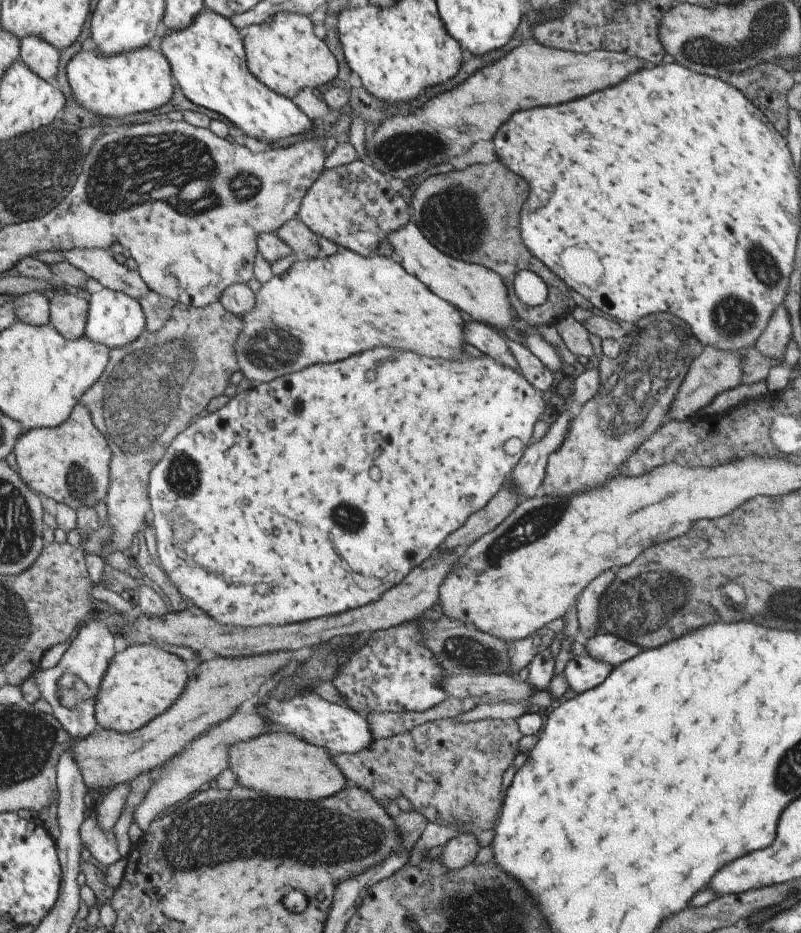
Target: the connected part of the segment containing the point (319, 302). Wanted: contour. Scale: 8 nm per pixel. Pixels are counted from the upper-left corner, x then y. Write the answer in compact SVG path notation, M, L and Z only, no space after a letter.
M341 248L334 256L326 256L324 258L308 258L301 257L290 268L280 276L273 276L268 282L262 283L258 292L254 293L254 308L250 312L244 314L242 321L242 332L236 338L236 346L234 352L236 360L238 360L238 369L242 370L246 380L252 380L254 384L267 383L275 378L292 374L304 370L306 367L318 364L318 362L336 362L342 358L348 358L352 354L364 352L368 348L374 346L392 346L392 348L400 348L400 350L414 350L420 354L428 354L428 356L442 356L442 358L460 358L464 352L464 324L461 312L456 306L446 302L437 294L434 294L425 284L422 284L416 276L408 274L402 264L397 262L393 256L386 257L384 255L375 255L372 258L364 258L360 254L356 254L351 250Z

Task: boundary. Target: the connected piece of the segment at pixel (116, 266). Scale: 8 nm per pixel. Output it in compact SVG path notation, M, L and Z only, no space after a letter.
M74 248L68 252L59 252L72 266L79 268L89 277L98 280L102 286L128 294L134 300L140 300L150 292L139 271L130 270L119 264L111 251L102 248Z

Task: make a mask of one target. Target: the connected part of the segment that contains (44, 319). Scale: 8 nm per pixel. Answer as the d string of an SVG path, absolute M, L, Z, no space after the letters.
M32 291L14 299L16 321L30 326L46 326L50 320L50 299Z

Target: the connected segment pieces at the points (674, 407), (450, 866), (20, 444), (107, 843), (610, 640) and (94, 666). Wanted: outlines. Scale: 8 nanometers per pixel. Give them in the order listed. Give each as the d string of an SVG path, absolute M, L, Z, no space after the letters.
M705 346L700 356L692 361L686 376L678 386L668 410L667 420L686 422L692 419L700 408L710 404L722 391L738 386L742 376L742 358L744 355L739 352L722 352L712 346Z
M463 834L453 837L444 844L444 850L440 854L442 866L450 872L462 870L473 862L480 848L476 835Z
M81 403L74 406L70 418L56 428L32 428L16 440L14 454L18 463L20 478L32 490L66 504L72 510L95 508L106 500L110 486L110 465L112 450L108 440L94 423L90 410Z
M96 816L86 817L79 830L83 853L100 866L114 865L123 861L112 830L102 830Z
M599 632L596 636L588 638L585 645L585 652L590 654L594 660L608 662L614 667L638 656L644 650L638 644L632 644L610 632Z
M90 617L82 624L78 636L72 640L72 644L54 668L34 672L34 680L38 684L41 698L50 704L52 715L74 740L82 740L95 732L94 728L98 722L96 722L94 706L108 664L116 654L115 637L114 629L104 621L103 617L98 619Z

